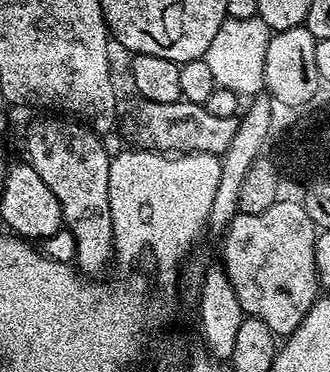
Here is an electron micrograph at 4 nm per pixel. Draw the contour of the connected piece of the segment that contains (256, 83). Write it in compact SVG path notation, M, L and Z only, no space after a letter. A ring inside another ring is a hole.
M227 16L214 35L214 43L204 52L204 61L214 74L217 86L234 91L242 99L252 99L265 88L266 47L272 38L272 30L262 23L260 17L238 19Z

